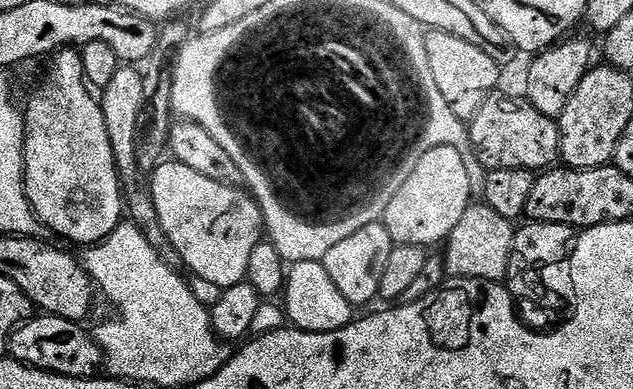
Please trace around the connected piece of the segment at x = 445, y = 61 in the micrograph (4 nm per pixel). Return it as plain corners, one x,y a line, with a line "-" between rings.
427,31
427,50
429,69
432,70
433,81
437,89
444,94
445,101
452,106
452,114
463,122
468,122
484,106
489,96
495,95
498,84
500,66
484,54
472,42
464,42
464,38
456,38
456,34

